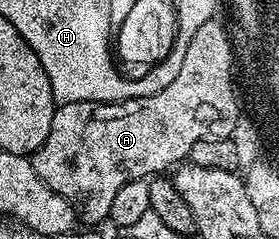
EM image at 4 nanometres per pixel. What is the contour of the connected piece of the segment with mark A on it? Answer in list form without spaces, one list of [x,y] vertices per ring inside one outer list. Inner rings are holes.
[[[184,58],[184,65],[176,72],[176,80],[172,80],[172,84],[168,84],[168,88],[156,92],[150,98],[129,98],[123,102],[63,102],[55,109],[52,116],[52,128],[48,132],[44,144],[40,144],[40,148],[32,155],[36,176],[40,176],[40,180],[44,180],[44,184],[48,184],[48,188],[52,188],[52,192],[64,196],[64,200],[68,200],[68,204],[72,204],[79,223],[102,221],[105,223],[109,219],[112,200],[115,198],[116,192],[120,192],[120,188],[124,188],[126,182],[141,178],[149,179],[151,176],[161,175],[163,172],[177,167],[183,160],[189,159],[192,144],[196,144],[196,140],[231,137],[230,126],[234,126],[234,94],[230,94],[230,82],[235,77],[234,60],[212,60],[210,58],[210,66],[200,68],[200,60]]]

